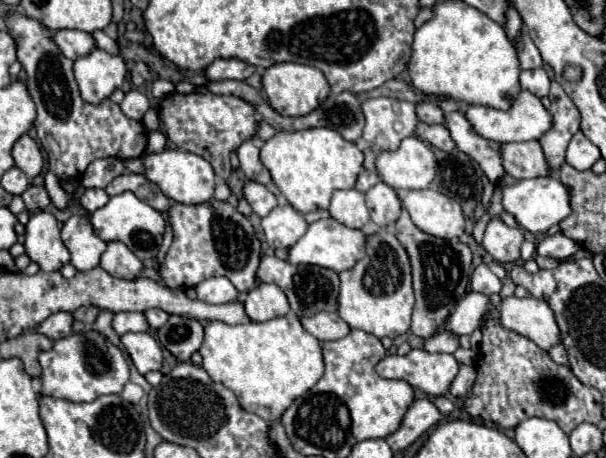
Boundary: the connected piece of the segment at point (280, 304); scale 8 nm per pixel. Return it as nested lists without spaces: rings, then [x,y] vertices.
[[[259,284],[243,296],[245,312],[253,322],[267,322],[289,314],[285,292],[277,284]]]

